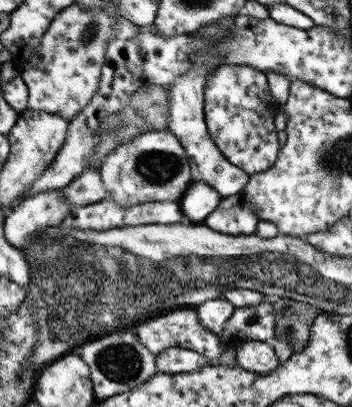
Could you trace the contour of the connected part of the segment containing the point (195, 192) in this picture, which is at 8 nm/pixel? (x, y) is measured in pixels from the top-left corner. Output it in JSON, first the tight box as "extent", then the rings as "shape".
{"extent":[178,181,223,223],"shape":[[[204,181],[191,183],[190,189],[178,203],[182,211],[182,217],[192,223],[204,223],[208,215],[216,210],[223,197]]]}

